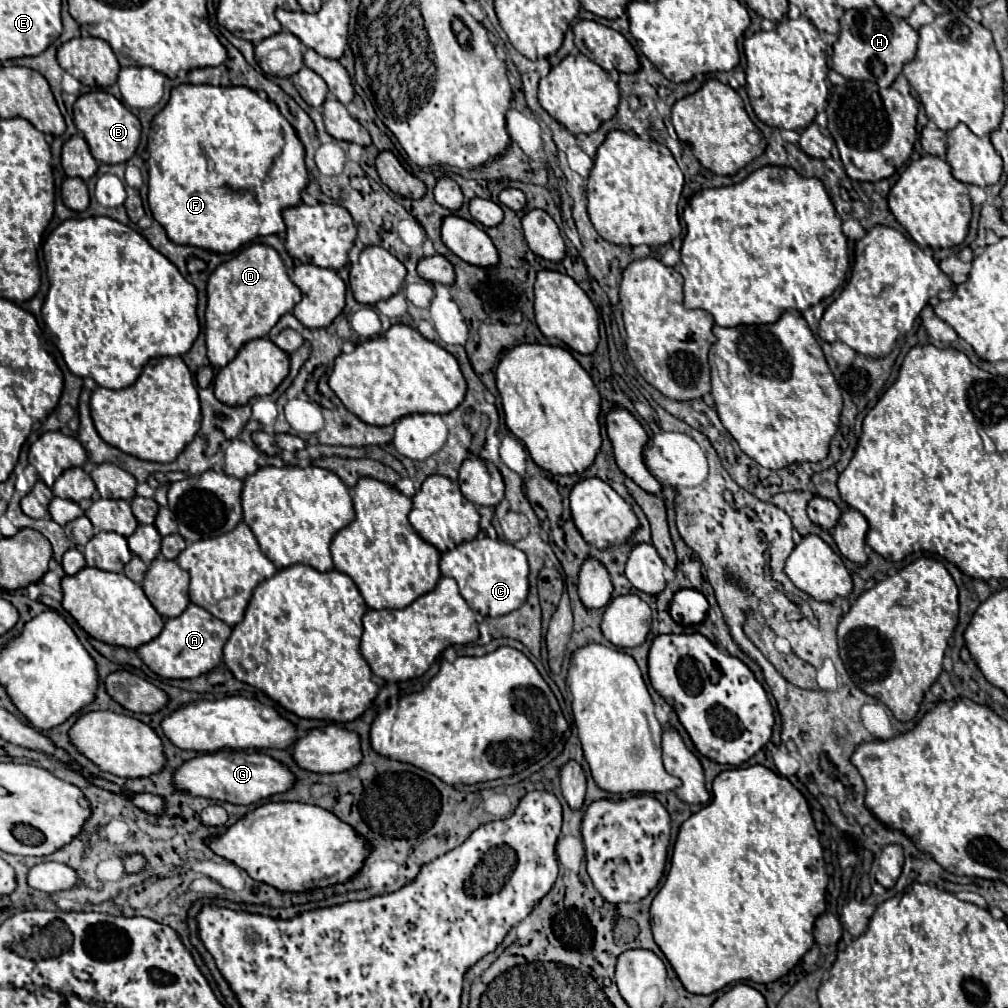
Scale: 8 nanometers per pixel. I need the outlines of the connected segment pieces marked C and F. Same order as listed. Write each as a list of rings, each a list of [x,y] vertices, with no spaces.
[[[483,530],[477,538],[441,554],[441,574],[455,578],[461,596],[483,616],[503,616],[517,610],[529,592],[527,556],[505,540],[489,538]]]
[[[179,84],[177,88],[171,90],[171,98],[167,106],[153,118],[151,122],[151,134],[149,134],[149,208],[153,212],[153,218],[165,228],[167,236],[177,242],[177,244],[193,244],[211,252],[233,252],[243,244],[249,244],[251,240],[259,236],[269,236],[269,234],[283,234],[285,232],[285,222],[283,222],[283,210],[289,206],[297,206],[301,202],[301,192],[305,190],[309,182],[309,172],[305,168],[305,148],[301,140],[297,138],[295,128],[289,124],[286,118],[281,116],[279,108],[271,104],[269,100],[263,100],[257,96],[257,92],[245,88],[245,86],[211,86],[211,84]]]

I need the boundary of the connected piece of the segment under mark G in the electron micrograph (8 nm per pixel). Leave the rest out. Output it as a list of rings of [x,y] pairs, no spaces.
[[[221,750],[213,754],[201,754],[185,762],[175,772],[175,786],[179,790],[191,792],[193,796],[205,796],[231,804],[255,804],[275,794],[283,794],[293,788],[295,774],[283,766],[279,760],[261,754],[261,752],[243,752],[243,750]]]

